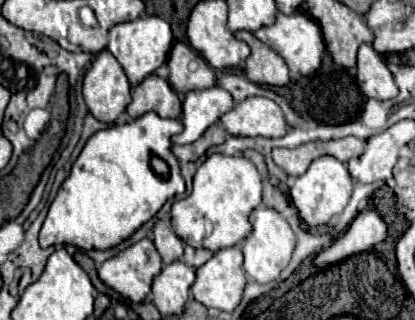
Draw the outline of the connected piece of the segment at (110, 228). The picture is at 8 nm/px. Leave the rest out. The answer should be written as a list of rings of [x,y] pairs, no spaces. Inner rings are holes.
[[[148,112],[140,118],[134,118],[126,124],[116,124],[112,128],[100,130],[82,148],[80,156],[76,158],[70,176],[60,186],[50,210],[48,218],[40,230],[40,246],[58,246],[58,244],[72,244],[80,250],[108,250],[130,238],[142,224],[146,224],[168,198],[176,194],[184,194],[184,178],[180,174],[180,166],[176,156],[172,154],[172,136],[182,132],[180,120],[160,118],[154,112]],[[152,156],[158,156],[166,162],[168,172],[156,172],[150,164]]]

